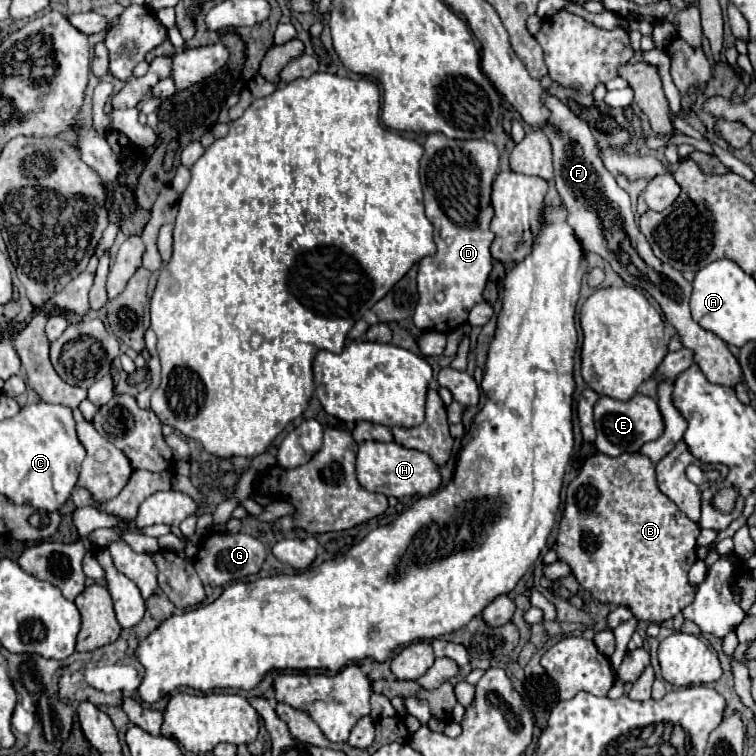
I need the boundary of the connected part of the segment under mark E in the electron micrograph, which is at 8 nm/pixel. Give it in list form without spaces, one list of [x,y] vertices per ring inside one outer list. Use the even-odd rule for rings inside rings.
[[[636,394],[628,402],[620,402],[610,396],[602,396],[594,406],[594,420],[596,420],[596,448],[606,456],[620,456],[624,452],[638,452],[642,444],[656,440],[664,432],[662,414],[658,410],[658,404],[650,396]]]

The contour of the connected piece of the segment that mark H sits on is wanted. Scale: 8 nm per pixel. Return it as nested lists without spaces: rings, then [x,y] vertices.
[[[364,442],[360,444],[356,456],[356,474],[358,482],[370,490],[380,492],[384,496],[414,496],[414,494],[430,494],[440,486],[440,472],[432,458],[420,450],[404,448],[396,442]]]

